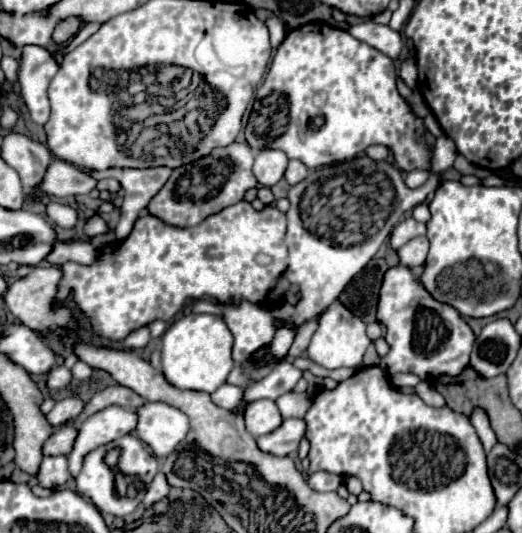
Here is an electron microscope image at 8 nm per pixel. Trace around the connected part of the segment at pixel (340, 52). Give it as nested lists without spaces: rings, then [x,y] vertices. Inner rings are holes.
[[[313,22],[291,30],[277,48],[265,82],[257,88],[255,104],[245,128],[247,144],[253,150],[283,150],[289,158],[297,158],[313,170],[335,162],[347,162],[357,158],[369,146],[381,144],[389,148],[395,158],[395,166],[401,172],[409,174],[413,170],[431,170],[433,148],[425,140],[427,128],[423,120],[415,116],[411,104],[397,92],[395,80],[395,62],[377,48],[353,38],[347,34],[347,30],[333,28],[323,22]]]

